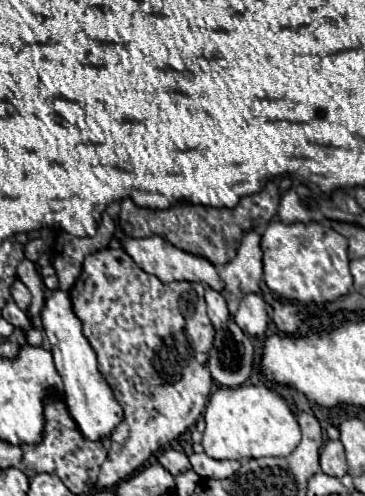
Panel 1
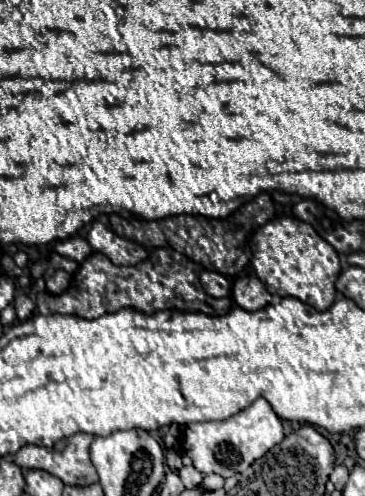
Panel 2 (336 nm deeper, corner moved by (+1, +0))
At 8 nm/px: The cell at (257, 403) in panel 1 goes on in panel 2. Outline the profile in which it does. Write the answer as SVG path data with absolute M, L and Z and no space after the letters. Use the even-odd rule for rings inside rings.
M260 397L250 407L242 409L230 419L190 423L182 437L182 449L202 475L216 473L226 479L226 477L232 477L236 471L240 473L248 469L252 461L260 459L266 451L270 451L282 439L284 439L284 431L278 415L272 411L270 403Z

